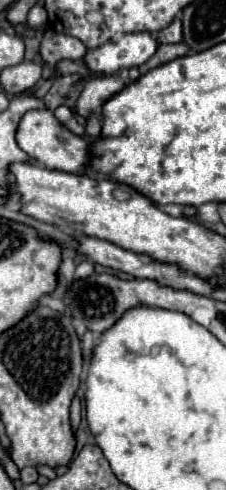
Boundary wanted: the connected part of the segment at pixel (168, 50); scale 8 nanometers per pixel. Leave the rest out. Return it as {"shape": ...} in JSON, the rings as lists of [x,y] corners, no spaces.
{"shape":[[[185,43],[159,45],[157,53],[155,53],[147,63],[143,63],[143,65],[139,67],[139,71],[141,71],[141,73],[147,73],[149,69],[155,69],[155,67],[159,67],[159,65],[163,65],[163,63],[169,63],[169,61],[173,61],[173,59],[177,59],[177,57],[183,57],[183,55],[187,55],[187,53],[189,53],[189,47],[187,47]]]}

